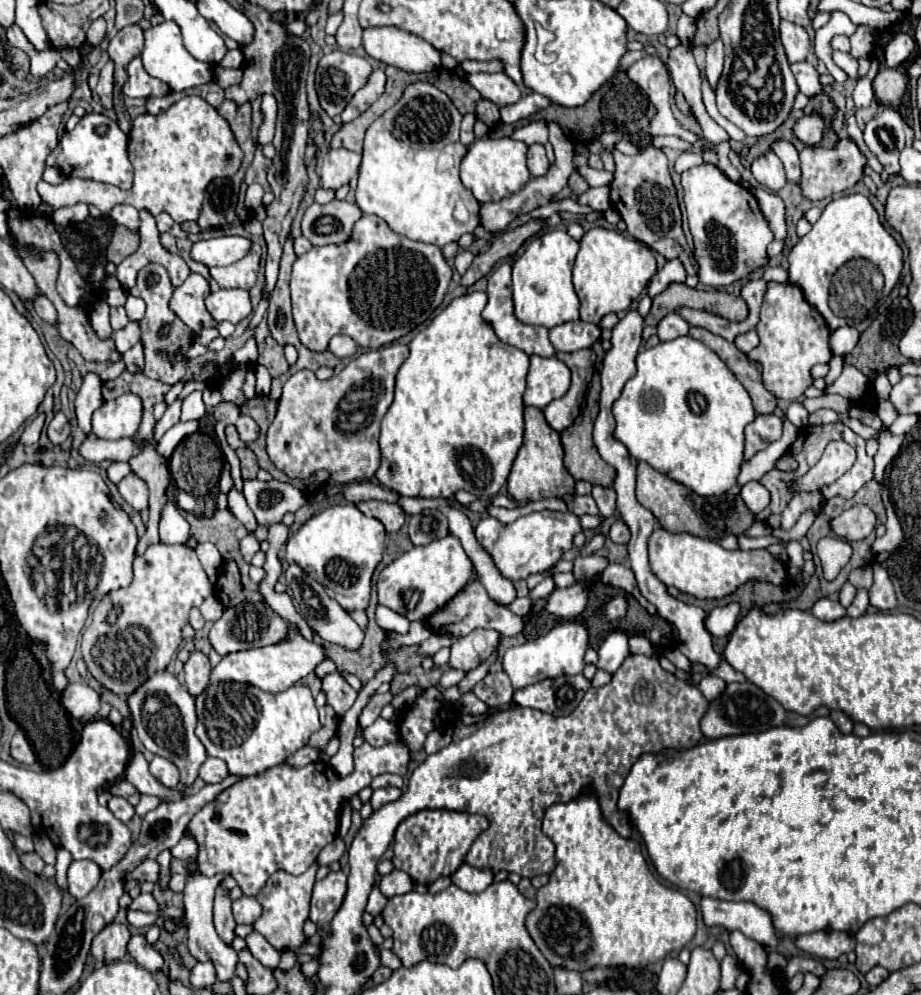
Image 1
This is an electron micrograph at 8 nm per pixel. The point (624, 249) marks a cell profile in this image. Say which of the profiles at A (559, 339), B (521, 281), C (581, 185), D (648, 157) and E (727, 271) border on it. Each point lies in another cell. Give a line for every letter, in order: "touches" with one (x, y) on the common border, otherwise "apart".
A: touches (588, 321)
B: touches (572, 281)
C: apart
D: touches (640, 241)
E: apart

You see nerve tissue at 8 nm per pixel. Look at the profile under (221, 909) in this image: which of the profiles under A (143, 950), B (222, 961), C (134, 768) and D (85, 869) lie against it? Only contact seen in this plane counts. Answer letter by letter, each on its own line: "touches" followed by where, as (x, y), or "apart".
A: apart
B: touches (213, 922)
C: apart
D: apart

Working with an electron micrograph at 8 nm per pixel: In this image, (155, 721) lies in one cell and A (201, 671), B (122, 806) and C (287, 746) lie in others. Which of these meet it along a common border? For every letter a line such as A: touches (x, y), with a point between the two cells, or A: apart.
A: touches (187, 690)
B: apart
C: touches (195, 728)

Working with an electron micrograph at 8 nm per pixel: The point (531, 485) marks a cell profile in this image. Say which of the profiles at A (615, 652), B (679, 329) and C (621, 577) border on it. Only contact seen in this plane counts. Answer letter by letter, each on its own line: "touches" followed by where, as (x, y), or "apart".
A: apart
B: apart
C: apart

